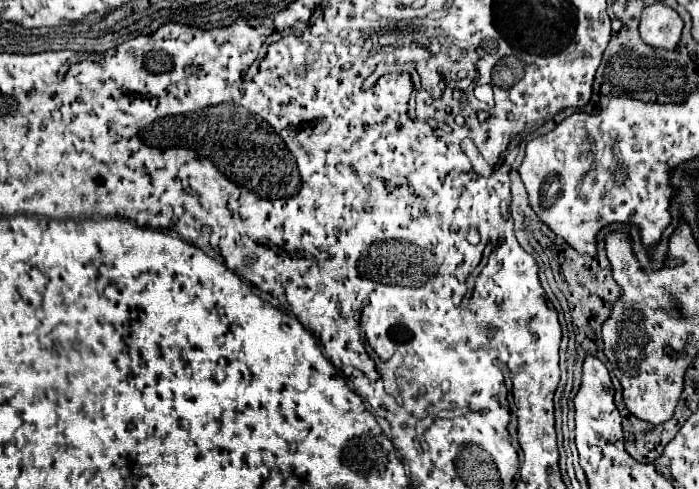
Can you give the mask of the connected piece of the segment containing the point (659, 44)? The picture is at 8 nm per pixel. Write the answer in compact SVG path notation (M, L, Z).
M661 2L643 8L639 20L639 34L647 46L675 50L681 40L681 30L683 20L673 8Z

